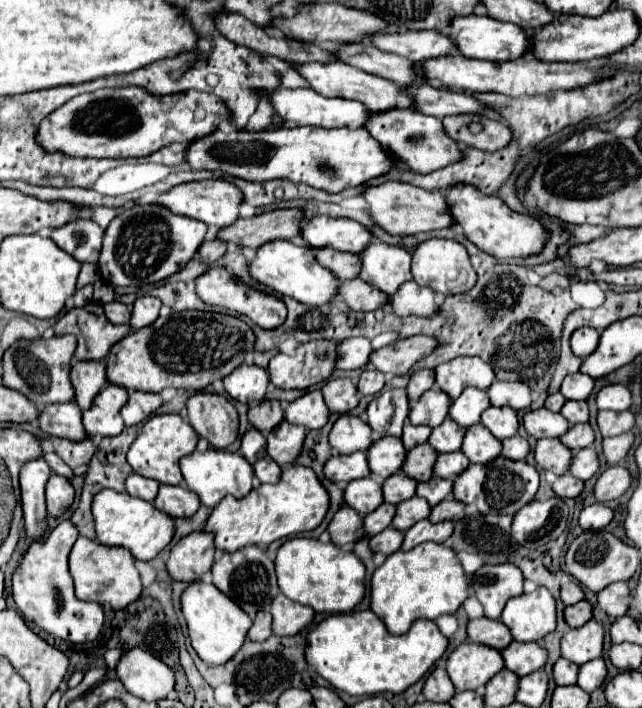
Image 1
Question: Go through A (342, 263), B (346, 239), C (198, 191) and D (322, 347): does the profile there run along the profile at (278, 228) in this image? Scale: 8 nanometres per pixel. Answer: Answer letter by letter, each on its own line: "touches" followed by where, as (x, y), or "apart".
A: apart
B: touches (300, 227)
C: touches (231, 223)
D: apart

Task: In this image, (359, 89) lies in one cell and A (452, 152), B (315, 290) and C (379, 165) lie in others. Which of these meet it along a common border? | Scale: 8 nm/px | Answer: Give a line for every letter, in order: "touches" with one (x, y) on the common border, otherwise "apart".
A: touches (392, 108)
B: apart
C: apart

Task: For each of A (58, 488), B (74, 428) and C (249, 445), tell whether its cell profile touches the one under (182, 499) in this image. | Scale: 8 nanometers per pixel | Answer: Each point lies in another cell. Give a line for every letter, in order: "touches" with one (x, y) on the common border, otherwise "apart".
A: apart
B: apart
C: apart

